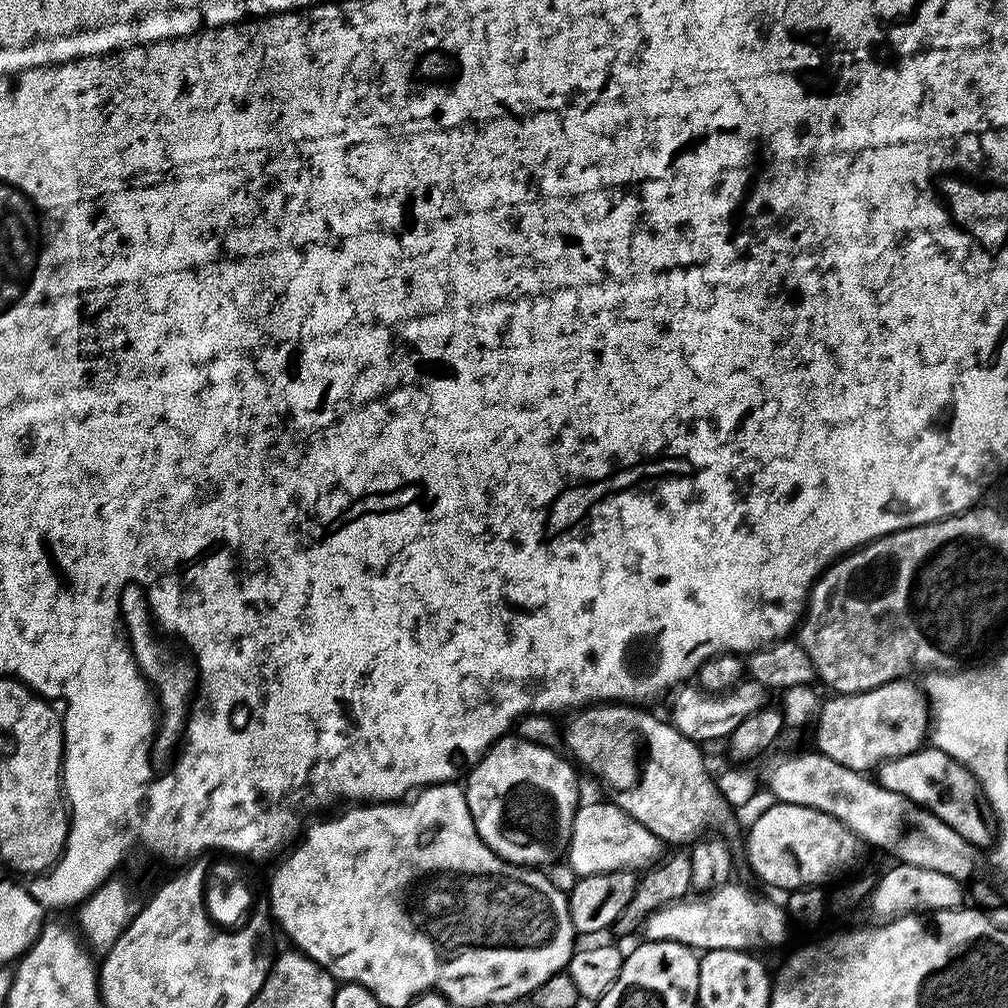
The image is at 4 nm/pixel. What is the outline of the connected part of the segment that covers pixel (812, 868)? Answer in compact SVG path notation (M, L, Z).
M772 802L772 805L757 818L748 832L748 864L756 871L760 880L773 884L776 888L791 890L805 886L824 886L827 880L835 881L843 877L856 864L856 855L862 849L861 841L842 822L838 822L830 814L819 812L806 806L781 804Z

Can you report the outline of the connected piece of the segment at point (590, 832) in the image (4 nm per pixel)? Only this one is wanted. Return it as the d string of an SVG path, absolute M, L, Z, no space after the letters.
M581 803L574 814L572 833L568 839L566 864L576 872L577 877L603 872L626 872L647 870L665 855L664 841L650 834L642 822L630 818L626 810L617 804Z

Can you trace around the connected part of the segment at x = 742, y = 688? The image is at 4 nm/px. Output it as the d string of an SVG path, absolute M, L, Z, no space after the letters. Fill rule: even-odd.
M751 678L741 679L739 684L719 694L705 692L699 686L688 687L692 686L680 686L675 689L671 697L673 700L670 722L686 738L695 740L701 746L707 745L707 740L723 741L731 736L734 730L738 730L738 726L742 726L742 722L746 722L748 716L763 712L769 703L769 689L763 688L758 681Z

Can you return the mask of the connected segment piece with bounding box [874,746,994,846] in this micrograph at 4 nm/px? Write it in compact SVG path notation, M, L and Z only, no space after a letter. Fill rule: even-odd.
M924 746L919 752L885 760L875 769L874 779L886 790L894 790L894 794L902 794L910 798L910 802L942 818L942 822L946 822L950 830L962 834L962 838L966 838L968 844L983 846L993 843L994 824L986 811L976 776L965 764L948 757L942 750L933 746Z

